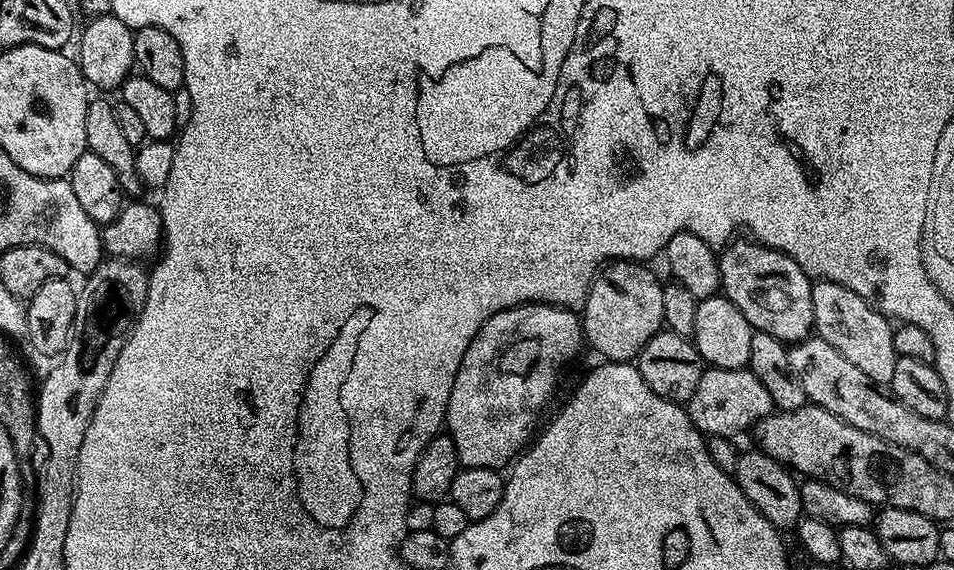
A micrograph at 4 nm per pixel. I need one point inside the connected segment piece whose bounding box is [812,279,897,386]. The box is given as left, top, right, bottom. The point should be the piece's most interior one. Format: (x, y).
(855, 328)

